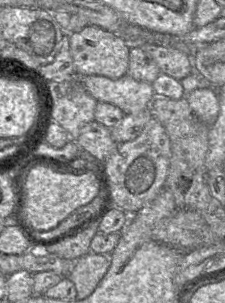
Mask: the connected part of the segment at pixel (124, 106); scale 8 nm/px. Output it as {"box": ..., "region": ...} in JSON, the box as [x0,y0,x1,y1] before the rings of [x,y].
{"box":[77,74,155,115],"region":[[[128,74],[117,79],[99,75],[77,75],[77,78],[97,102],[113,104],[125,115],[140,113],[155,97],[151,84],[135,80]]]}

